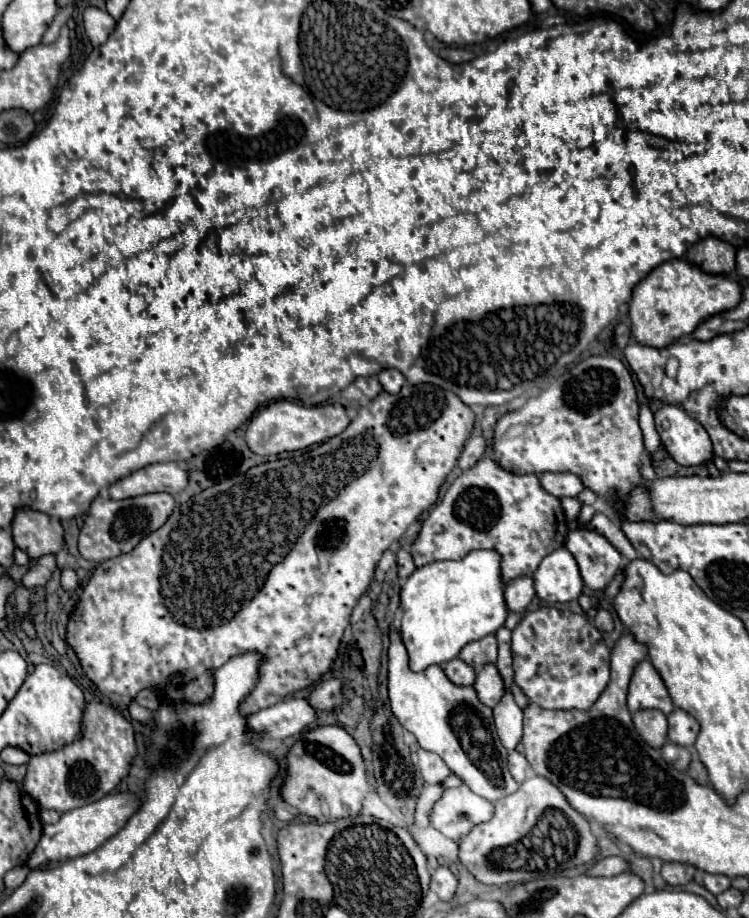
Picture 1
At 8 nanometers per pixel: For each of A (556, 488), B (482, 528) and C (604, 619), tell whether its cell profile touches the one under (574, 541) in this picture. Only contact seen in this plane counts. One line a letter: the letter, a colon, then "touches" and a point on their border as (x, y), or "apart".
A: apart
B: touches (566, 536)
C: apart

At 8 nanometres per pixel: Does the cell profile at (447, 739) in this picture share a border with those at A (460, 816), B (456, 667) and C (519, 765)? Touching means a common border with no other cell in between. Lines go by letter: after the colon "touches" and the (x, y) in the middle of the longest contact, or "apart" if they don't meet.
A: touches (477, 793)
B: touches (453, 681)
C: touches (509, 771)

